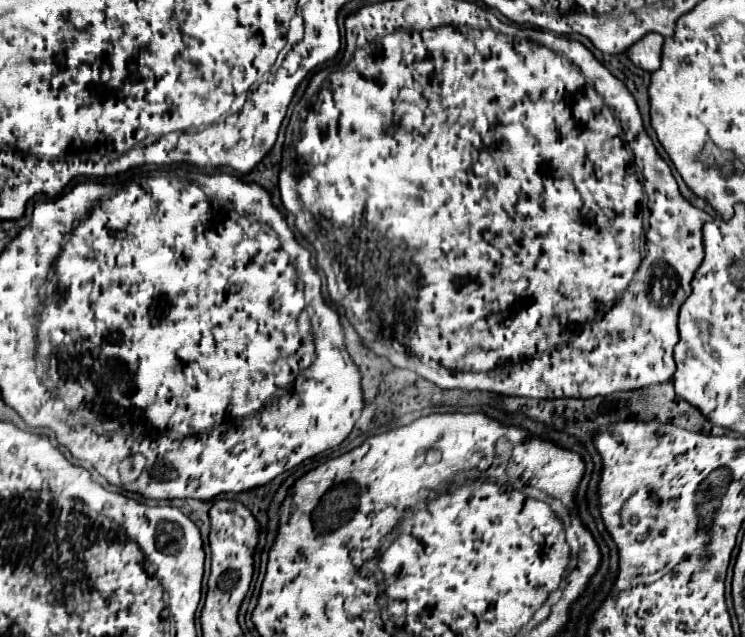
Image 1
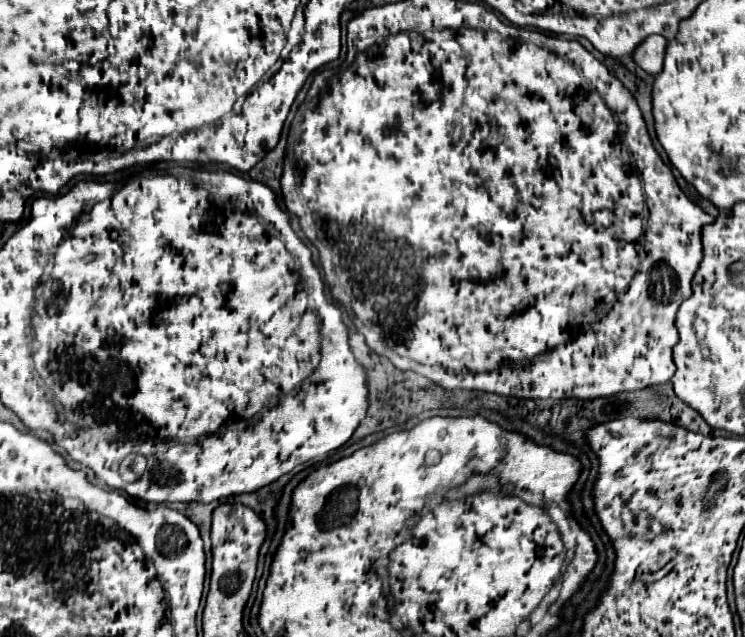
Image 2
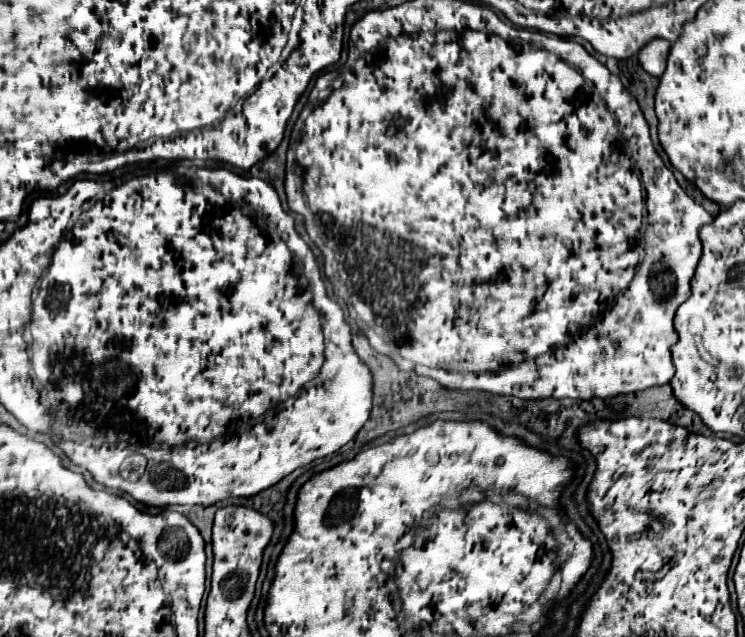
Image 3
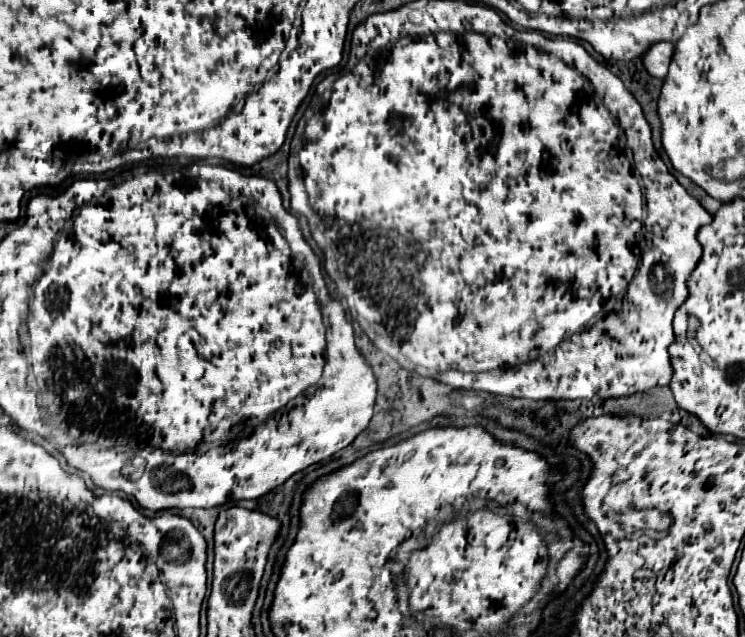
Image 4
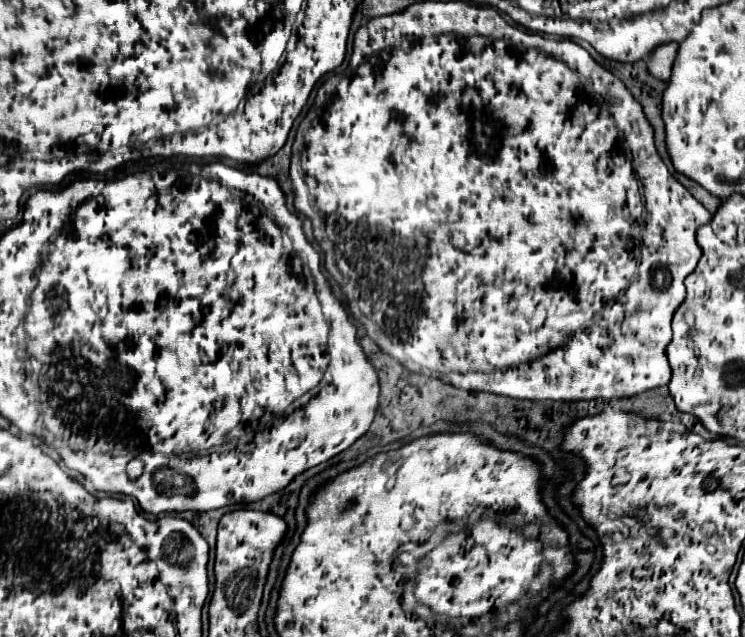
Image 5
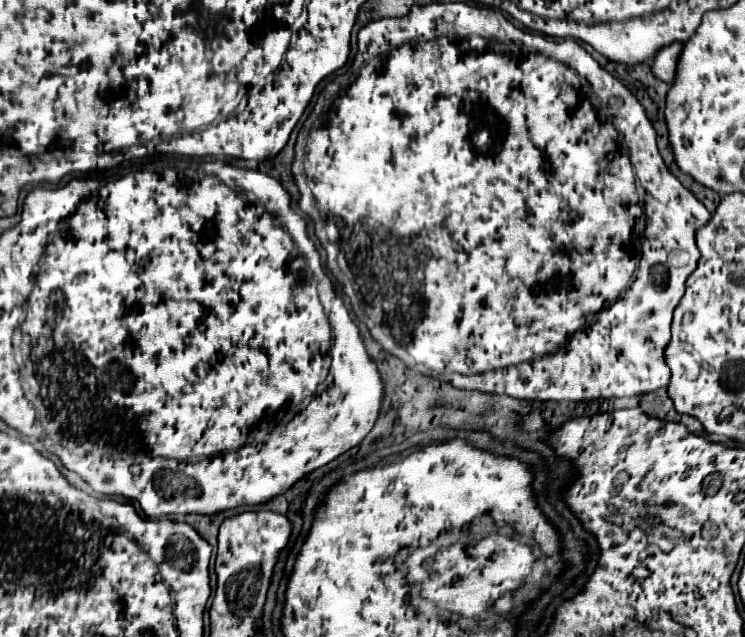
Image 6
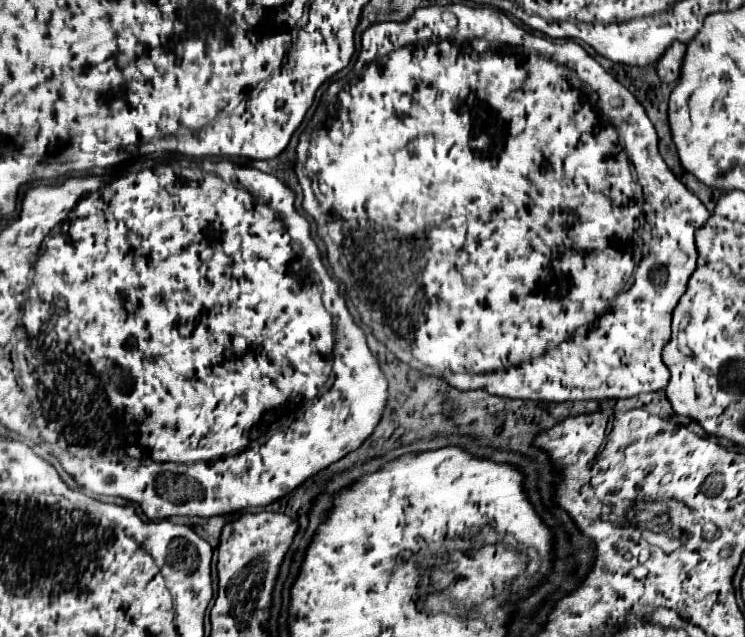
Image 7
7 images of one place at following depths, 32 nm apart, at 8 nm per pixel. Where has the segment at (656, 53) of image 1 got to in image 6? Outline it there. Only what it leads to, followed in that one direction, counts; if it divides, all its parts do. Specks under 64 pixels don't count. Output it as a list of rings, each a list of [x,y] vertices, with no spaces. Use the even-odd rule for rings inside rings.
[[[680,42],[670,44],[668,48],[664,48],[664,52],[660,52],[660,56],[656,56],[656,60],[652,62],[652,72],[660,80],[672,84],[672,80],[676,78],[676,64],[678,64],[680,52],[682,52],[682,44]]]

